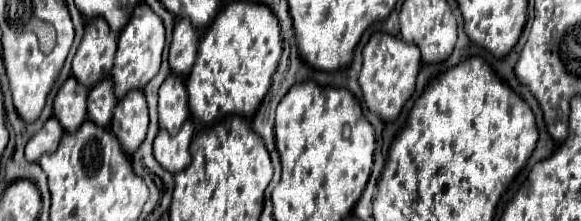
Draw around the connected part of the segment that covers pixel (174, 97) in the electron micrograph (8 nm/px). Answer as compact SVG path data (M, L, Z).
M168 75L158 91L158 117L160 127L170 135L176 135L182 123L188 119L188 93L182 75Z

